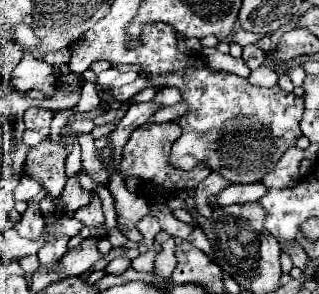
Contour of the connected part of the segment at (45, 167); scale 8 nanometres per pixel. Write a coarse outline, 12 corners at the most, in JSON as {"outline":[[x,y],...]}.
{"outline":[[45,140],[27,154],[25,170],[55,206],[65,188],[65,144]]}

